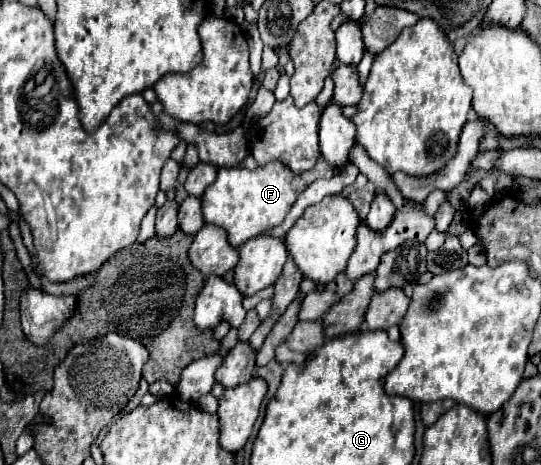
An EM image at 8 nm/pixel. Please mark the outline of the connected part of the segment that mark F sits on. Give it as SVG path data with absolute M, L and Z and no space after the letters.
M270 162L258 170L248 168L222 168L216 180L202 194L202 216L206 224L214 224L226 230L230 246L238 248L242 242L264 234L284 222L290 206L296 200L292 190L294 174L280 162Z

